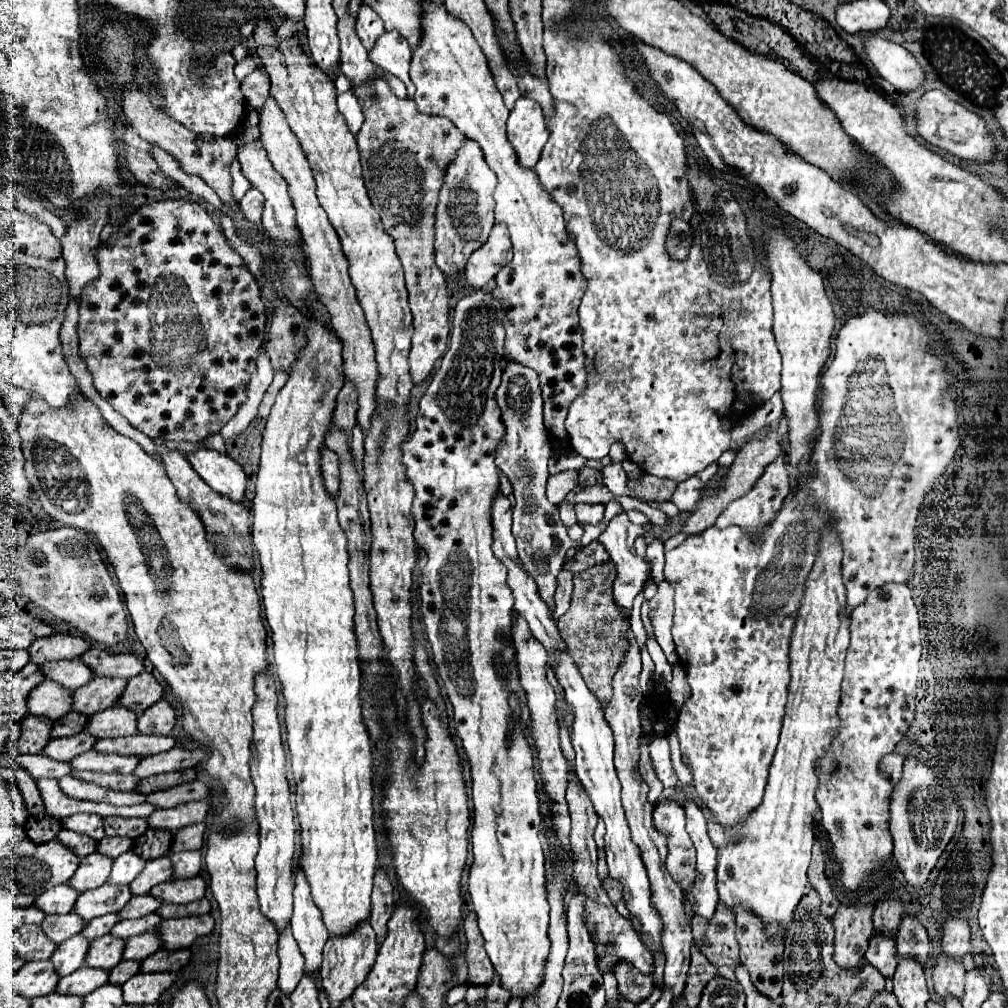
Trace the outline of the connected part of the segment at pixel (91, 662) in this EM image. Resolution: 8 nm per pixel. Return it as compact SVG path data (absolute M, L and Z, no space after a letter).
M89 648L87 652L83 652L83 656L79 656L85 666L91 668L93 676L109 676L109 678L133 678L143 670L143 662L133 656L131 652L125 654L109 654L107 650L101 648Z

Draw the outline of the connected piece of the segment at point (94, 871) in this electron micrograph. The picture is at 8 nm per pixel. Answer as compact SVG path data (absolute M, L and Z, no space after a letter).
M99 852L89 854L87 858L81 858L79 870L71 876L71 882L67 882L77 892L85 892L91 888L99 888L107 882L107 876L111 872L113 860L107 856L101 856Z

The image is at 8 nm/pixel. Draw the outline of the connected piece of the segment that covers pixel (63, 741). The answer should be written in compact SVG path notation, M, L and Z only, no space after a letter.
M75 734L75 736L67 736L67 738L55 738L51 740L45 748L43 754L47 754L47 758L55 758L59 762L67 762L87 750L91 750L95 744L95 738L89 734Z

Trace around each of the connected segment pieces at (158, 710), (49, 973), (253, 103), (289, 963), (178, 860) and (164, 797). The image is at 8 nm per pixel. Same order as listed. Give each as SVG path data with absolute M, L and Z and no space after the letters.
M167 700L155 702L137 718L137 730L141 734L169 734L175 726L175 710Z
M49 960L27 962L17 970L17 990L27 1000L53 992L57 982L59 982L59 976L53 970L53 964Z
M255 70L251 74L247 74L241 82L241 92L245 96L245 100L249 102L251 108L259 110L265 102L265 98L269 96L269 78L263 70Z
M287 926L279 934L279 950L277 952L281 958L279 988L283 992L293 992L303 976L303 954L301 954L299 944L295 942L295 938L291 934L291 926Z
M177 852L169 856L173 862L173 880L193 878L201 870L201 852Z
M195 780L195 782L189 782L189 784L181 784L181 786L169 788L169 790L149 794L147 802L157 806L157 808L173 808L173 806L179 806L179 804L185 804L185 802L203 800L207 794L209 794L209 788L203 782Z

